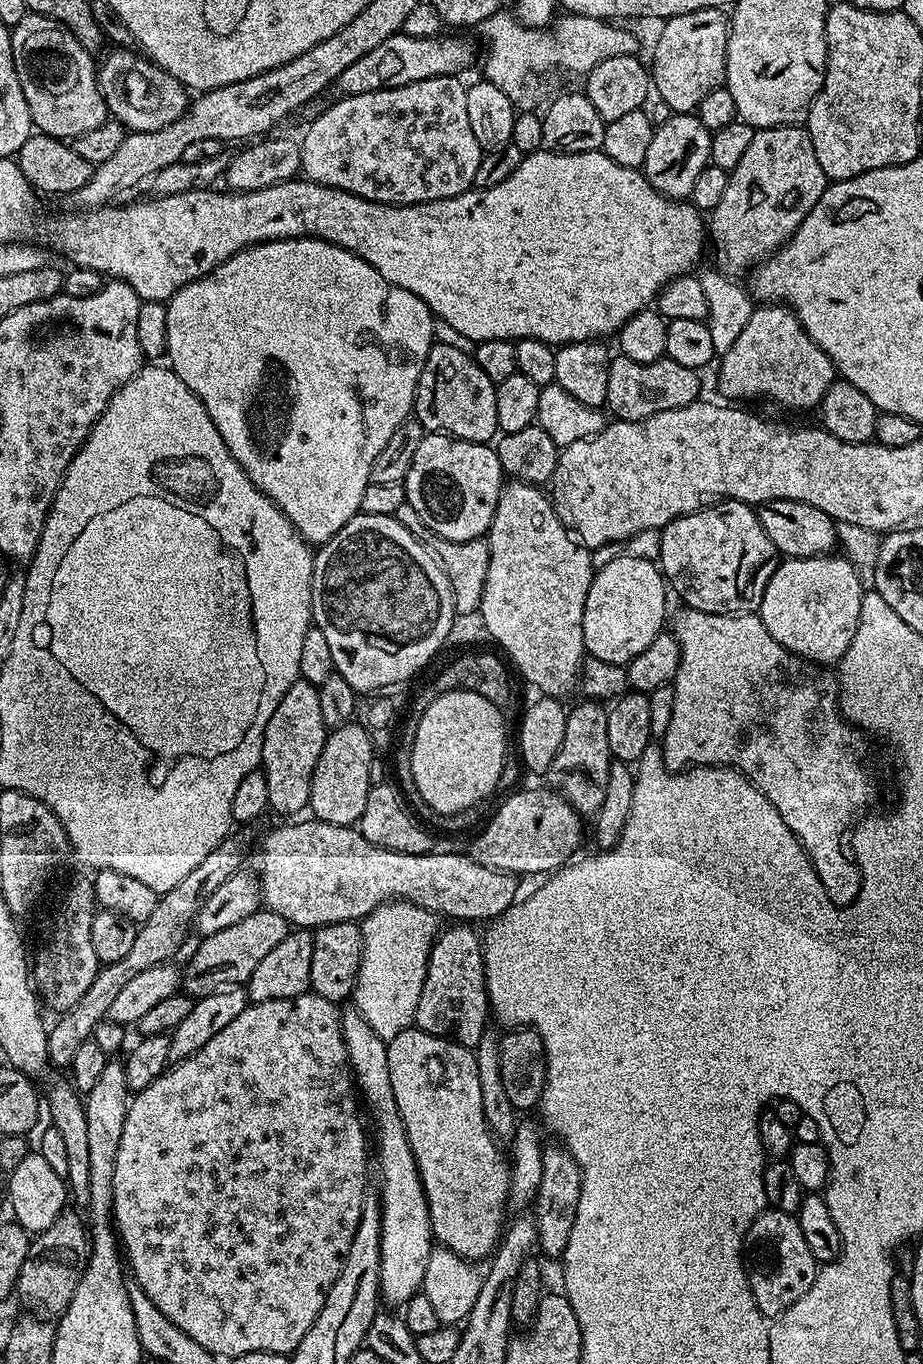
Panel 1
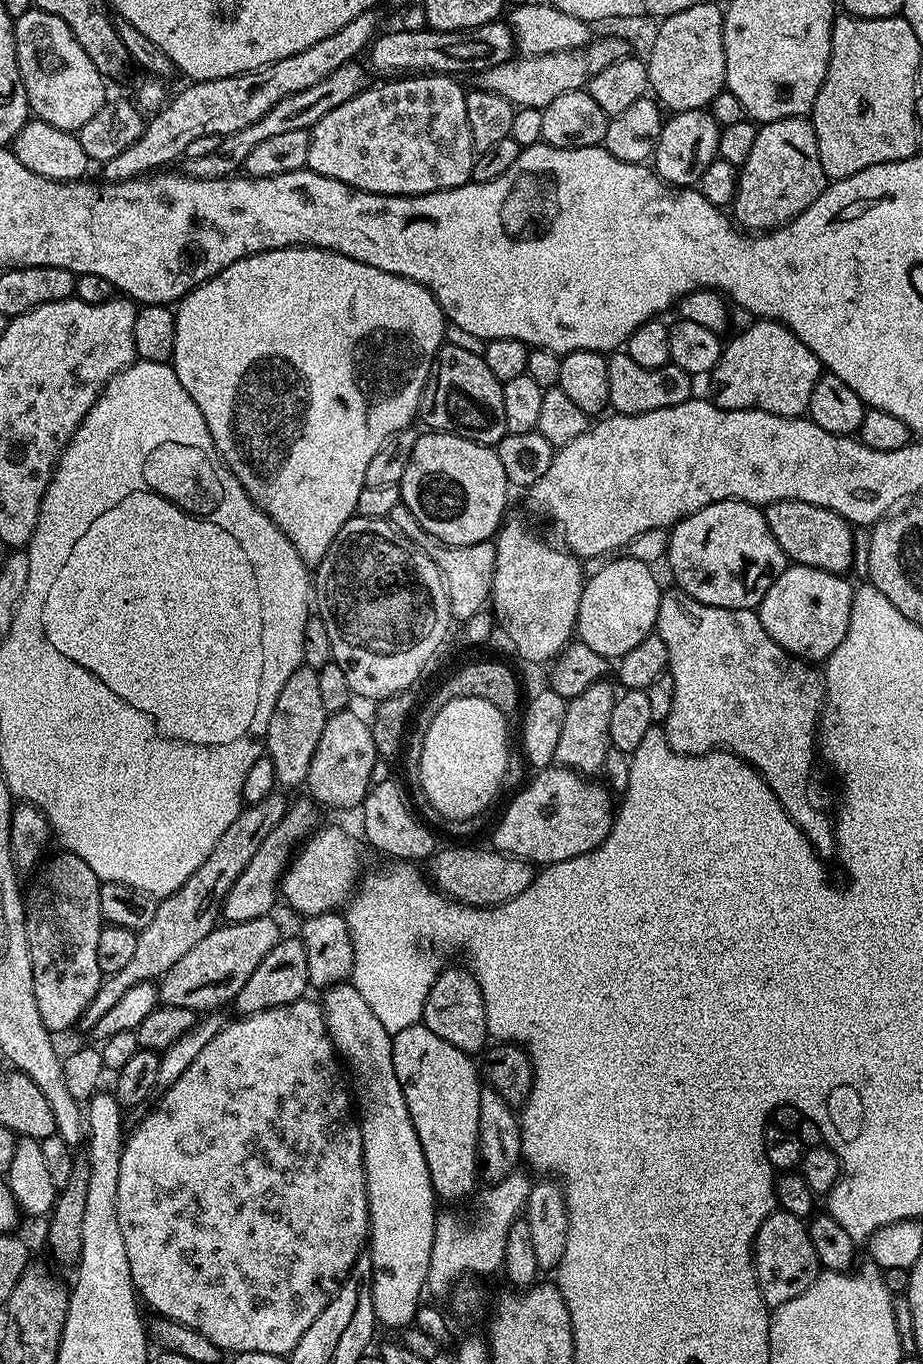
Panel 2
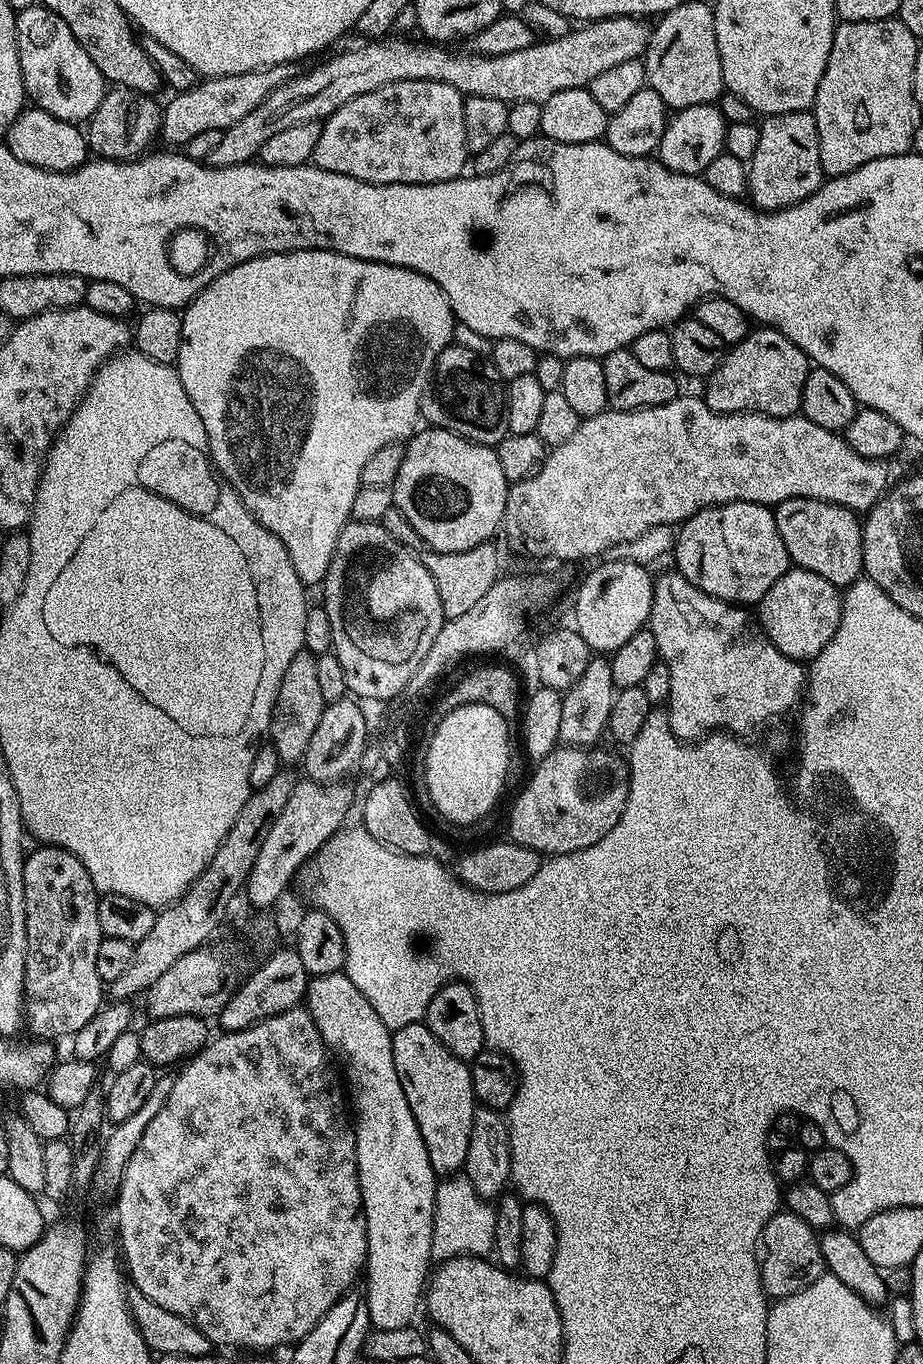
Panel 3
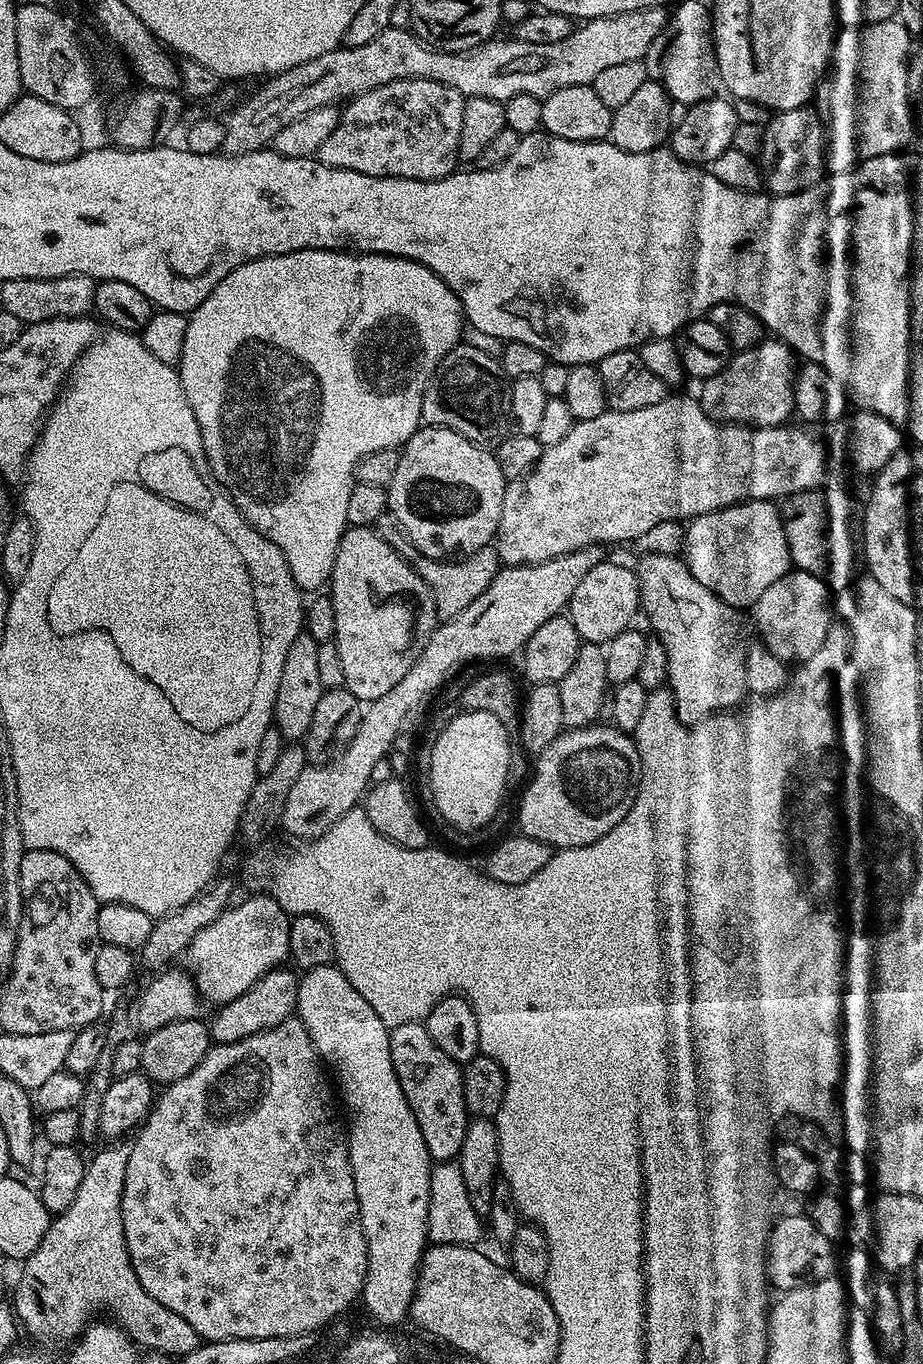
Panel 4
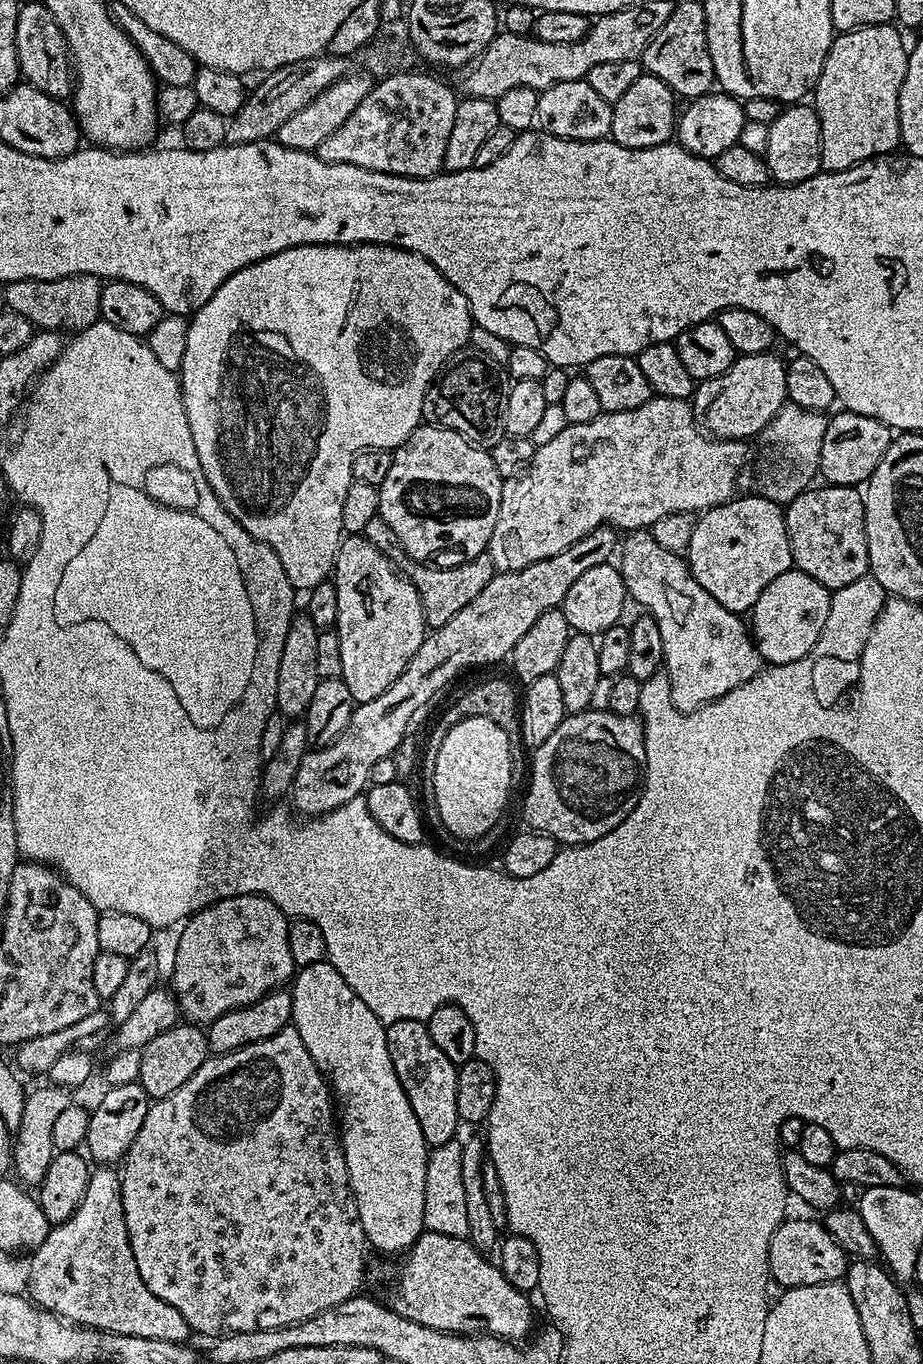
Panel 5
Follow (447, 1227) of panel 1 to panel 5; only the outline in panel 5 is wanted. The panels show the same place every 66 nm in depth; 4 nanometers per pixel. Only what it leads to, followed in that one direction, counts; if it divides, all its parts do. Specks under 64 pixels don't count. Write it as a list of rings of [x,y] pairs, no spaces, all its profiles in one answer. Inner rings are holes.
[[[399,1020],[393,1024],[387,1025],[386,1042],[388,1043],[388,1053],[390,1054],[390,1062],[394,1062],[394,1074],[398,1074],[398,1082],[402,1082],[402,1090],[406,1090],[406,1098],[410,1098],[410,1110],[414,1110],[414,1118],[418,1118],[418,1126],[422,1126],[422,1138],[432,1148],[442,1146],[446,1142],[457,1139],[456,1127],[461,1127],[462,1121],[458,1114],[458,1078],[456,1077],[457,1065],[450,1062],[450,1058],[446,1058],[446,1054],[442,1054],[442,1050],[438,1050],[438,1046],[434,1046],[434,1038],[430,1038],[430,1030],[427,1023],[423,1020]]]

